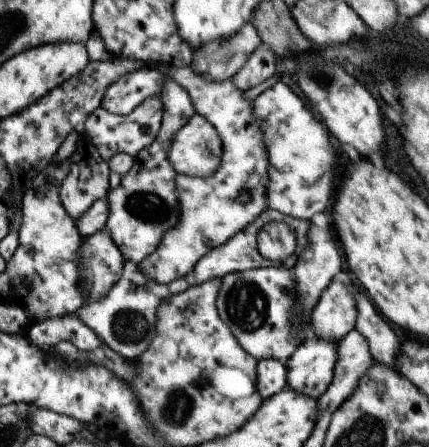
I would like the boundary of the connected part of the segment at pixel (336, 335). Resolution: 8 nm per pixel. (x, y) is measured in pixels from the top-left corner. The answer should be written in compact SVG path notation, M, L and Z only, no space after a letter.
M350 276L331 280L310 311L311 334L323 341L338 342L354 328L357 311L349 291Z

